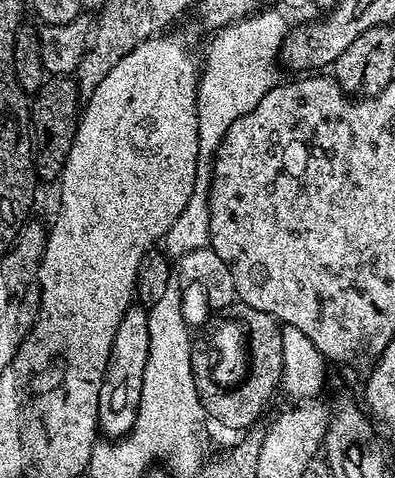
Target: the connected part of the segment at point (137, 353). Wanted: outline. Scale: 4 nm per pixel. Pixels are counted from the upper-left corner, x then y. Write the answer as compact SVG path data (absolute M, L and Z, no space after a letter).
M134 304L129 307L127 312L123 312L123 320L119 320L119 328L115 328L115 340L111 340L111 356L107 356L107 368L103 376L103 384L99 388L99 408L97 409L97 429L106 439L116 440L122 438L125 434L131 432L131 428L135 424L135 416L139 410L139 396L143 392L143 372L147 368L147 352L151 352L151 335L147 329L147 320L149 319L148 309L144 305Z

